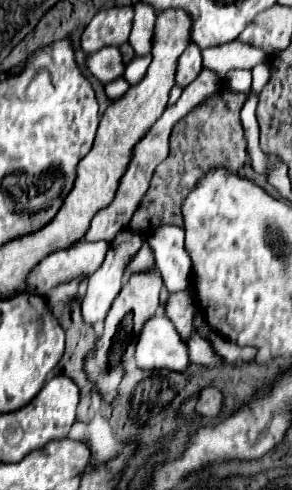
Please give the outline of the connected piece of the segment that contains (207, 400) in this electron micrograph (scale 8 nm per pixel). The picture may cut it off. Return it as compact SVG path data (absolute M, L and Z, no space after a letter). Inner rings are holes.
M206 387L200 391L200 397L196 401L196 411L204 417L218 417L218 413L222 411L222 403L224 403L222 393L214 387Z

